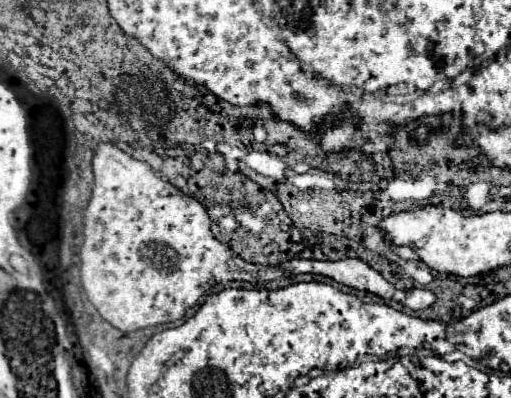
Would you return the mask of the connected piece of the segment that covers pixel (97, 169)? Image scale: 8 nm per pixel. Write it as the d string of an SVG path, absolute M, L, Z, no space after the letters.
M99 144L95 158L93 158L93 174L95 174L95 186L93 186L93 194L85 212L85 226L83 226L83 246L81 246L81 284L83 290L89 298L89 302L97 308L97 312L101 314L101 318L105 318L111 326L115 326L121 332L137 332L143 328L153 328L159 324L167 324L167 322L175 322L179 318L185 316L185 312L193 306L197 306L197 302L201 300L203 294L207 294L215 284L219 282L251 282L251 284L261 284L261 282L269 282L275 278L275 268L271 266L257 266L257 264L249 264L243 258L239 258L229 246L221 244L213 232L211 232L211 220L207 216L207 210L203 208L203 204L199 204L195 198L183 194L179 188L175 188L169 182L163 182L155 176L153 168L147 162L135 160L129 154L125 154L123 150L119 150L113 144Z

